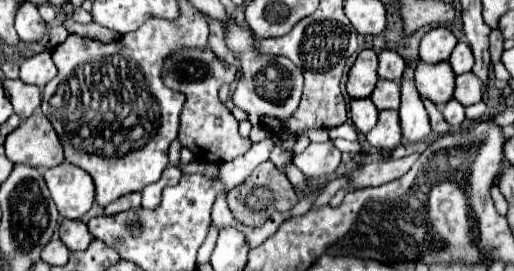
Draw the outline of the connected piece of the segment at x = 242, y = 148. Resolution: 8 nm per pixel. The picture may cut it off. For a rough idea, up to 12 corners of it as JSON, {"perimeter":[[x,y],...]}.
{"perimeter":[[210,48],[164,60],[164,84],[186,104],[178,140],[198,162],[252,146],[218,92],[236,68]]}

